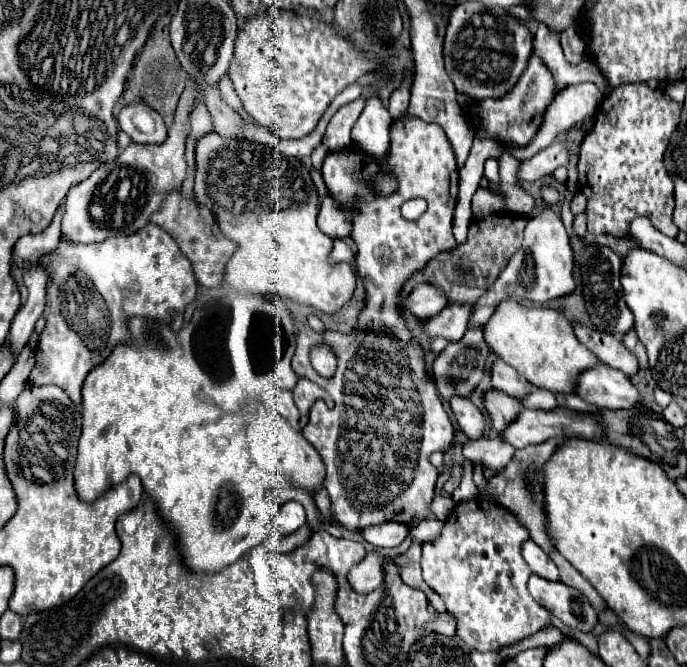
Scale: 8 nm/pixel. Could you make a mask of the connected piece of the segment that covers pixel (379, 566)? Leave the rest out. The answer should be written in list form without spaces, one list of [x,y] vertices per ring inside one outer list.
[[[366,556],[360,566],[354,566],[348,574],[348,582],[356,592],[372,592],[384,584],[384,556]]]

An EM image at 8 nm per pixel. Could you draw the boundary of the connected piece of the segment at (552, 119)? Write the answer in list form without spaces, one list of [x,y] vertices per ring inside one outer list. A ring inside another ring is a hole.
[[[596,84],[566,86],[566,90],[558,92],[554,104],[550,104],[550,110],[544,116],[544,126],[538,130],[536,138],[524,148],[512,148],[510,154],[514,154],[518,160],[532,158],[536,152],[548,148],[558,134],[566,132],[576,122],[586,120],[586,116],[594,116],[600,102],[602,92]]]

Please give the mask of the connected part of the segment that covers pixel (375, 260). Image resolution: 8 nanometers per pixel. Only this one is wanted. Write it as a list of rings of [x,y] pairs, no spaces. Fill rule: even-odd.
[[[404,116],[390,124],[390,148],[384,158],[372,158],[364,154],[342,154],[330,152],[322,164],[322,178],[330,192],[330,196],[338,202],[338,206],[350,216],[352,222],[352,240],[358,246],[356,264],[358,272],[364,278],[366,286],[366,308],[360,312],[358,330],[352,334],[342,334],[334,330],[316,332],[312,328],[304,328],[296,338],[296,354],[292,358],[292,368],[298,376],[306,376],[316,382],[326,394],[334,400],[330,408],[322,398],[316,400],[310,408],[310,420],[302,430],[302,436],[312,442],[312,446],[322,456],[326,466],[324,486],[330,494],[332,518],[346,528],[348,532],[362,532],[368,526],[384,524],[384,522],[412,522],[412,520],[428,520],[430,504],[434,496],[434,484],[440,472],[432,466],[430,456],[434,452],[448,452],[454,444],[454,428],[452,422],[442,408],[442,402],[436,394],[432,380],[428,378],[428,370],[424,364],[422,348],[418,340],[406,330],[400,314],[398,314],[398,292],[404,282],[426,266],[430,258],[438,252],[450,250],[456,246],[452,234],[452,218],[454,206],[458,198],[458,164],[452,154],[452,146],[444,134],[444,130],[436,124],[420,122],[416,116]],[[362,172],[386,174],[396,180],[396,190],[392,194],[384,194],[372,186],[372,180],[366,180]],[[410,198],[424,198],[428,202],[426,212],[420,220],[404,220],[400,216],[402,202]],[[326,342],[338,354],[338,370],[332,380],[322,378],[310,366],[308,352],[314,344]]]

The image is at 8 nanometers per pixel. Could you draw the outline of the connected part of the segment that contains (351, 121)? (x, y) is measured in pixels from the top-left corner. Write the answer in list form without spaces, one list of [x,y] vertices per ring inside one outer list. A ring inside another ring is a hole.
[[[360,96],[358,100],[342,106],[334,114],[334,118],[330,120],[330,124],[326,128],[324,140],[322,140],[322,144],[328,146],[328,150],[346,148],[350,144],[350,132],[352,132],[352,126],[356,124],[356,118],[362,112],[362,108],[364,108],[364,96]]]

